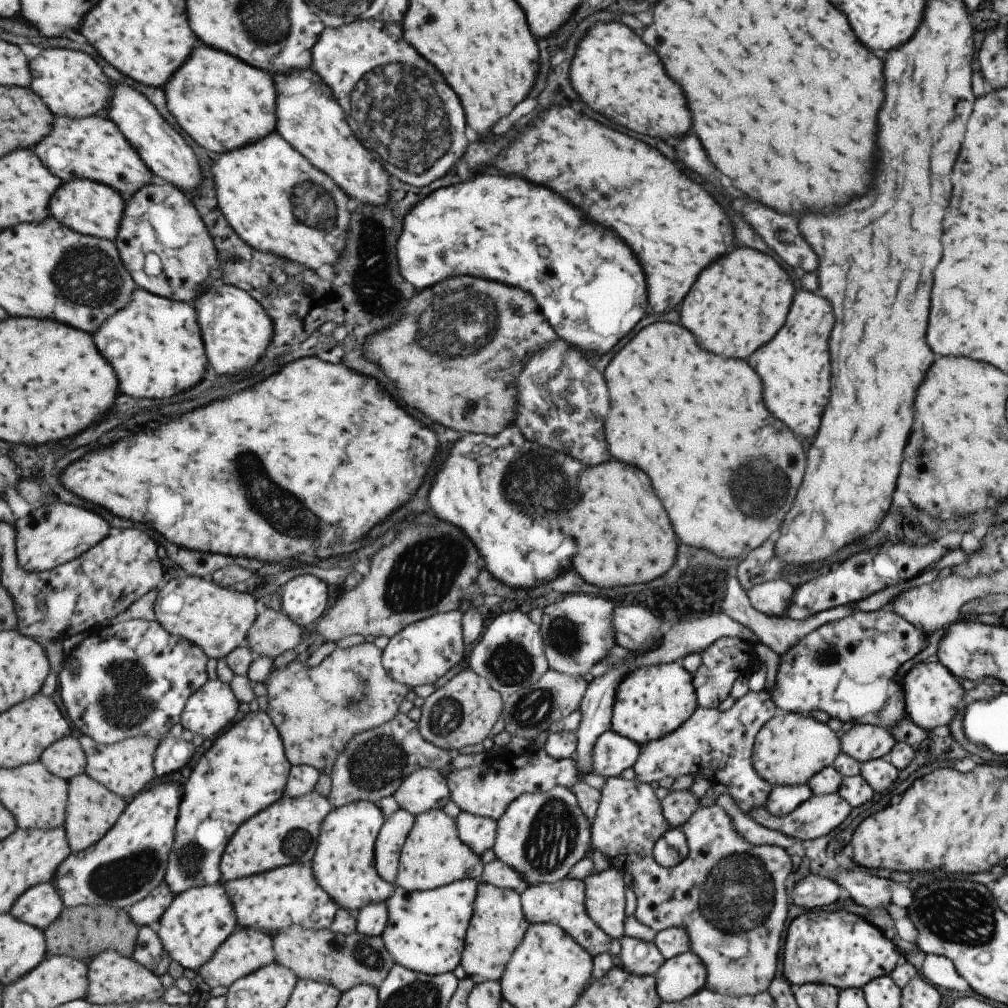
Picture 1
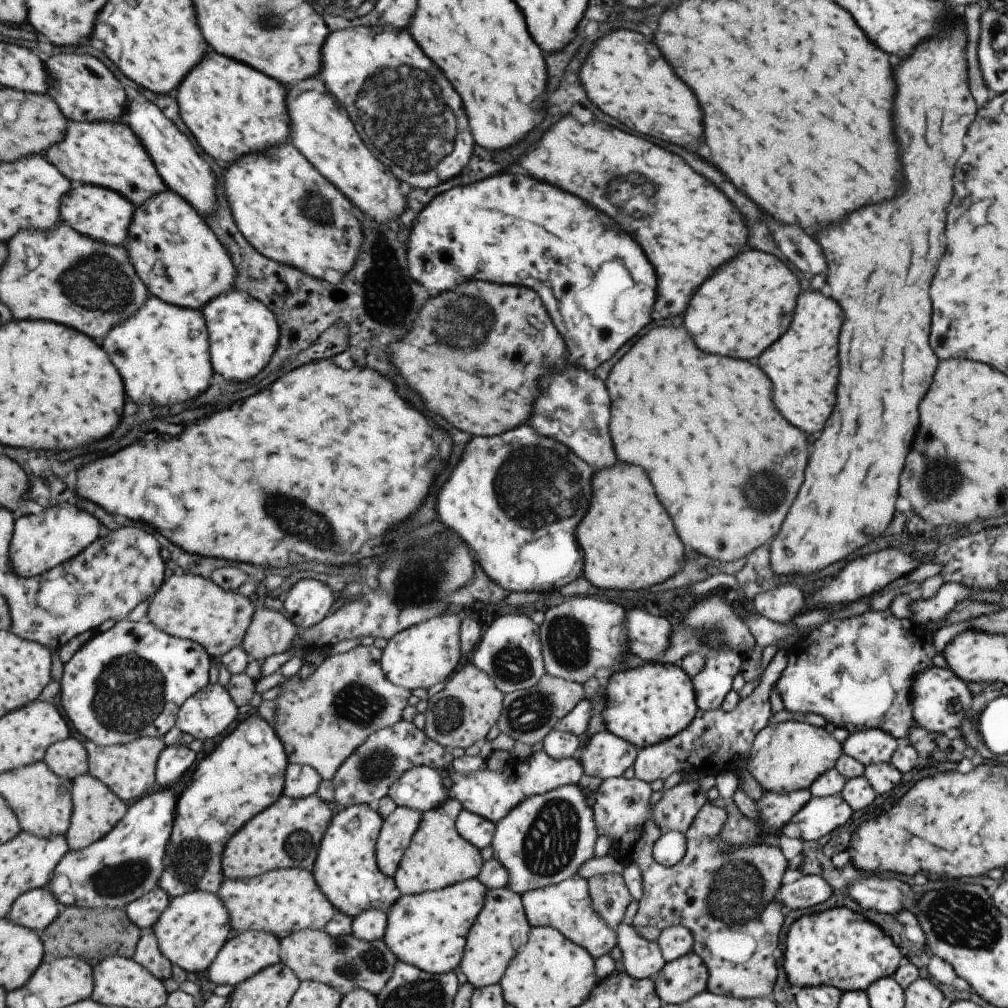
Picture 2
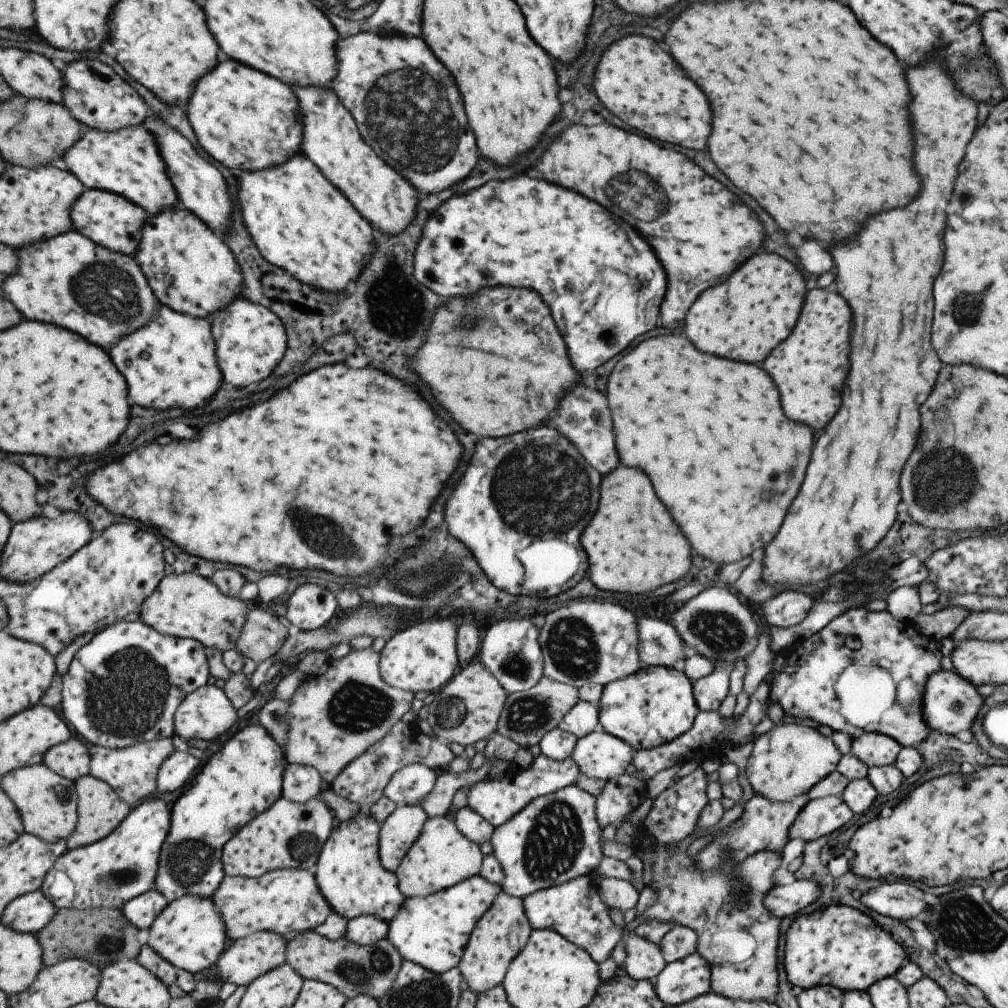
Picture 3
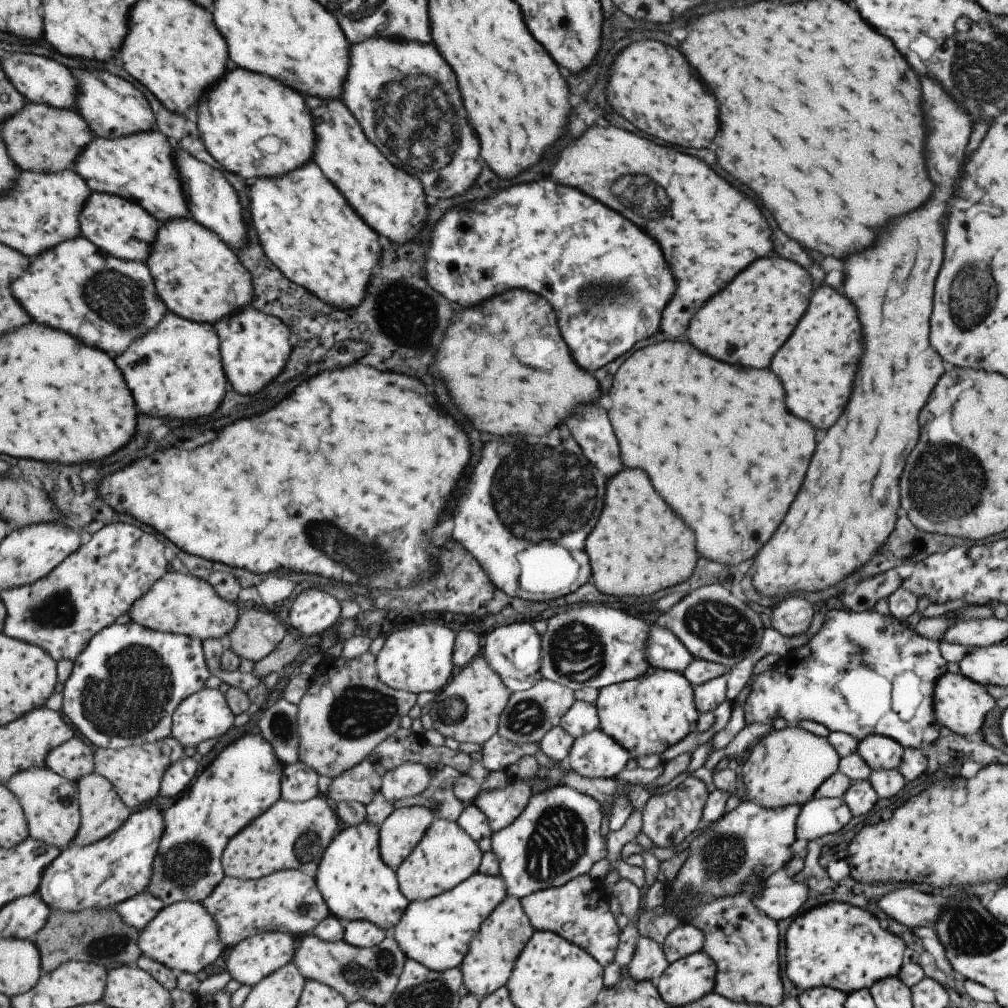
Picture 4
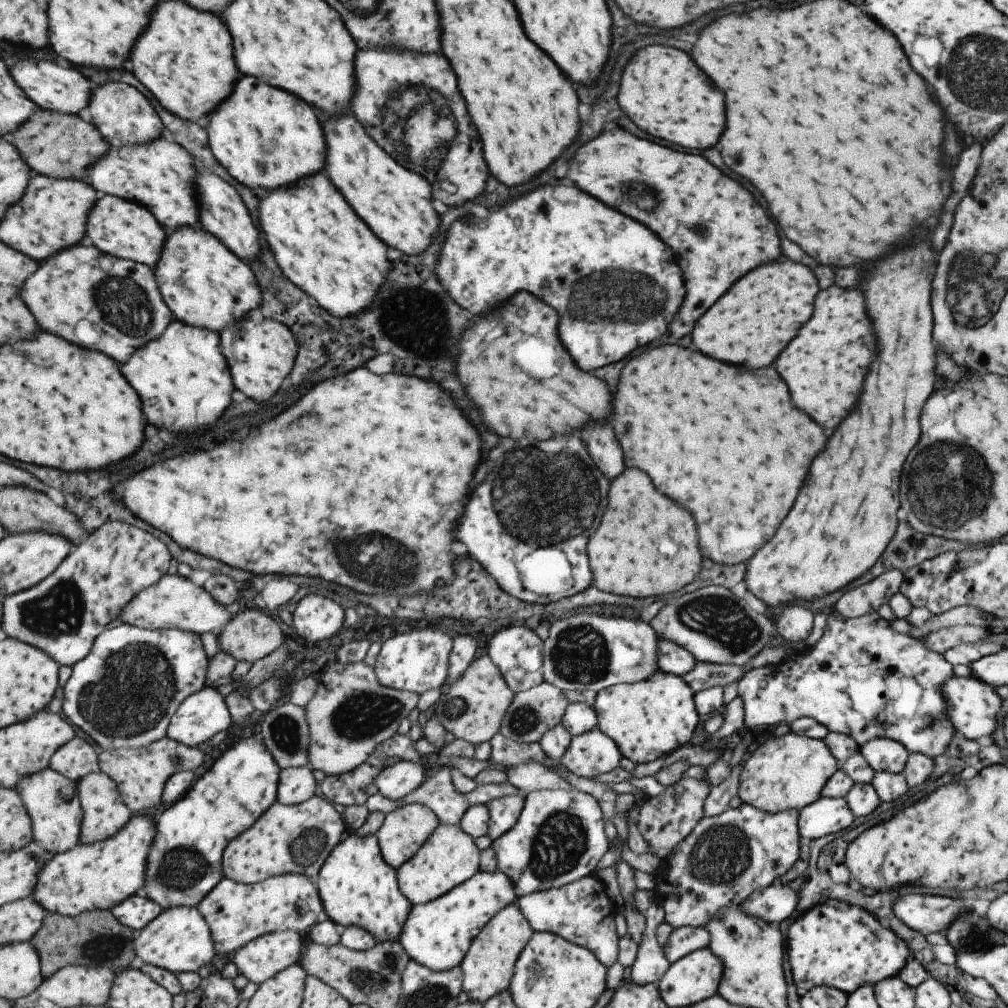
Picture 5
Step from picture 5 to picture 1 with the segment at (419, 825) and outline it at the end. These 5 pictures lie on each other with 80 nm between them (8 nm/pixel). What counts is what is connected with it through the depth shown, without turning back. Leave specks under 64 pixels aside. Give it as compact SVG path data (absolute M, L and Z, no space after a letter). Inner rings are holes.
M399 809L386 817L385 824L376 840L376 867L380 875L391 884L397 882L400 856L408 836L416 824L416 815L407 809Z

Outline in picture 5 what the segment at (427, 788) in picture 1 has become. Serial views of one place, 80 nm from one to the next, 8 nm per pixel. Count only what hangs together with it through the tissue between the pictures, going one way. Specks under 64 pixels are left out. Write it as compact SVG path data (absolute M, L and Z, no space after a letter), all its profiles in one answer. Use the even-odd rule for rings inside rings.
M397 761L378 776L377 788L389 800L399 800L425 784L426 770L418 761Z

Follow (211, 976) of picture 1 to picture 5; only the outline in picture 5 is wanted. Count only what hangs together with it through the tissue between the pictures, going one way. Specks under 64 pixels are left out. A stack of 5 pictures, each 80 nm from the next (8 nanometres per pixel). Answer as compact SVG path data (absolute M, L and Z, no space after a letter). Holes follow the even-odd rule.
M275 931L240 948L233 962L249 981L262 985L295 963L303 955L303 939L297 931Z

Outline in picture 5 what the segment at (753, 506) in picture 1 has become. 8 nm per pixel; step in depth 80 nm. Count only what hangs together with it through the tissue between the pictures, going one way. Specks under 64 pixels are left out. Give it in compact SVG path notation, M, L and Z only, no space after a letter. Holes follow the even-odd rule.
M677 346L653 348L651 352L645 352L633 360L629 360L629 364L625 364L625 368L621 372L621 380L617 384L617 392L613 396L613 416L611 416L609 424L613 426L615 438L623 450L625 466L639 468L639 470L647 472L647 476L651 478L653 486L659 492L665 492L665 496L669 496L671 500L677 500L677 504L685 506L691 512L695 526L697 526L699 550L705 558L709 558L717 564L736 565L739 562L747 562L755 554L755 550L761 548L775 534L777 526L787 516L787 512L797 496L799 486L803 484L803 480L807 476L811 460L827 442L827 436L823 434L823 430L819 432L819 426L813 424L813 420L805 412L791 406L787 386L777 376L773 366L767 366L763 370L745 370L745 368L721 364L721 362L707 358L695 350L685 350L685 348L677 348Z

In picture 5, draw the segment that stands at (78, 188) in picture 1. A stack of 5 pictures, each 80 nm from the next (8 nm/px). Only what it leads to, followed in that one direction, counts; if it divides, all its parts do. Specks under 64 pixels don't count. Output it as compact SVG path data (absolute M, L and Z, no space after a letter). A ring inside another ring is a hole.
M100 195L88 222L87 240L101 252L156 268L169 238L169 230L144 205L117 195Z

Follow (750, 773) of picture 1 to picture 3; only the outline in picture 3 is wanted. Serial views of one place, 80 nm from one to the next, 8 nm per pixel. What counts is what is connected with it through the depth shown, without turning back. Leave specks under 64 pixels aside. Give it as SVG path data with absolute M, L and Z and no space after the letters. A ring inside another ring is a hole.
M777 650L777 652L774 654L776 659L774 660L772 670L766 676L766 678L761 683L759 683L759 686L757 686L755 692L753 692L753 694L748 698L748 704L745 708L745 713L743 716L741 716L741 718L739 718L739 720L737 720L737 722L731 722L731 717L728 719L720 718L717 711L698 710L695 718L693 719L691 728L689 728L687 732L679 735L671 742L659 745L658 747L635 751L635 754L632 758L633 766L637 771L642 772L647 780L650 779L654 774L657 774L660 770L666 769L668 766L671 766L675 763L684 764L687 761L696 760L699 763L699 766L701 766L702 762L710 756L717 758L718 754L716 754L715 751L710 750L712 746L711 743L714 740L717 740L717 738L723 737L726 739L723 747L739 746L747 742L751 742L749 735L751 734L753 727L763 718L765 718L767 714L767 700L770 680L772 679L772 674L775 671L781 670L781 667L784 663L784 656L785 654L779 650Z

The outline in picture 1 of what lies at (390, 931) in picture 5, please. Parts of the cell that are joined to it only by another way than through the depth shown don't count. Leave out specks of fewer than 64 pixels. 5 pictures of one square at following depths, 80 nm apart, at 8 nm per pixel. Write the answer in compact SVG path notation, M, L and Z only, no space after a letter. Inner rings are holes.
M359 801L334 808L324 820L314 858L314 875L329 896L352 914L373 903L387 903L396 894L398 886L385 880L376 867L376 840L386 817L380 805Z

